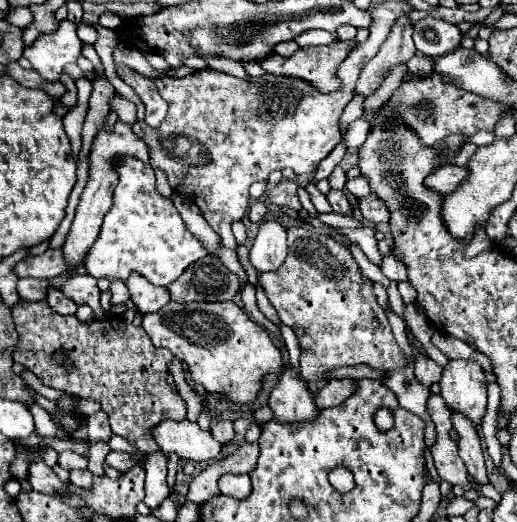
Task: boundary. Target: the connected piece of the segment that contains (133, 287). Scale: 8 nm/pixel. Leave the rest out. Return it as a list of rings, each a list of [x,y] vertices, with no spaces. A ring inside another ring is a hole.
[[[132,274],[132,278],[128,278],[126,286],[130,290],[132,302],[138,306],[138,310],[142,314],[156,312],[170,300],[170,294],[166,288],[152,286],[146,278],[140,278],[140,274]]]

